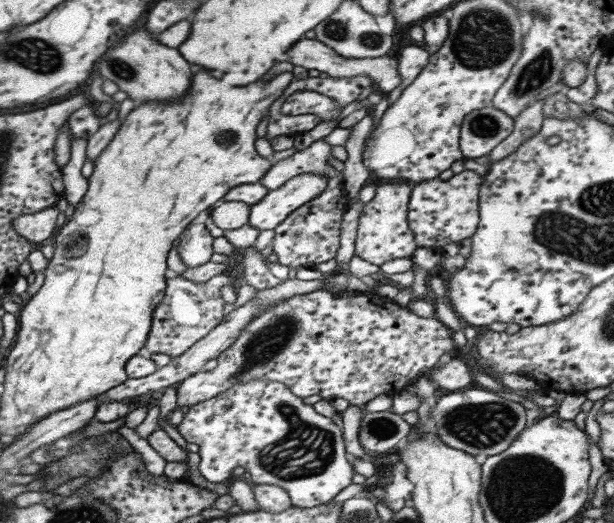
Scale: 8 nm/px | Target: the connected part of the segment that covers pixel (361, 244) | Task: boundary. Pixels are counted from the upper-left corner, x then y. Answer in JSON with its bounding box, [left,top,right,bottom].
[354,181,417,266]

